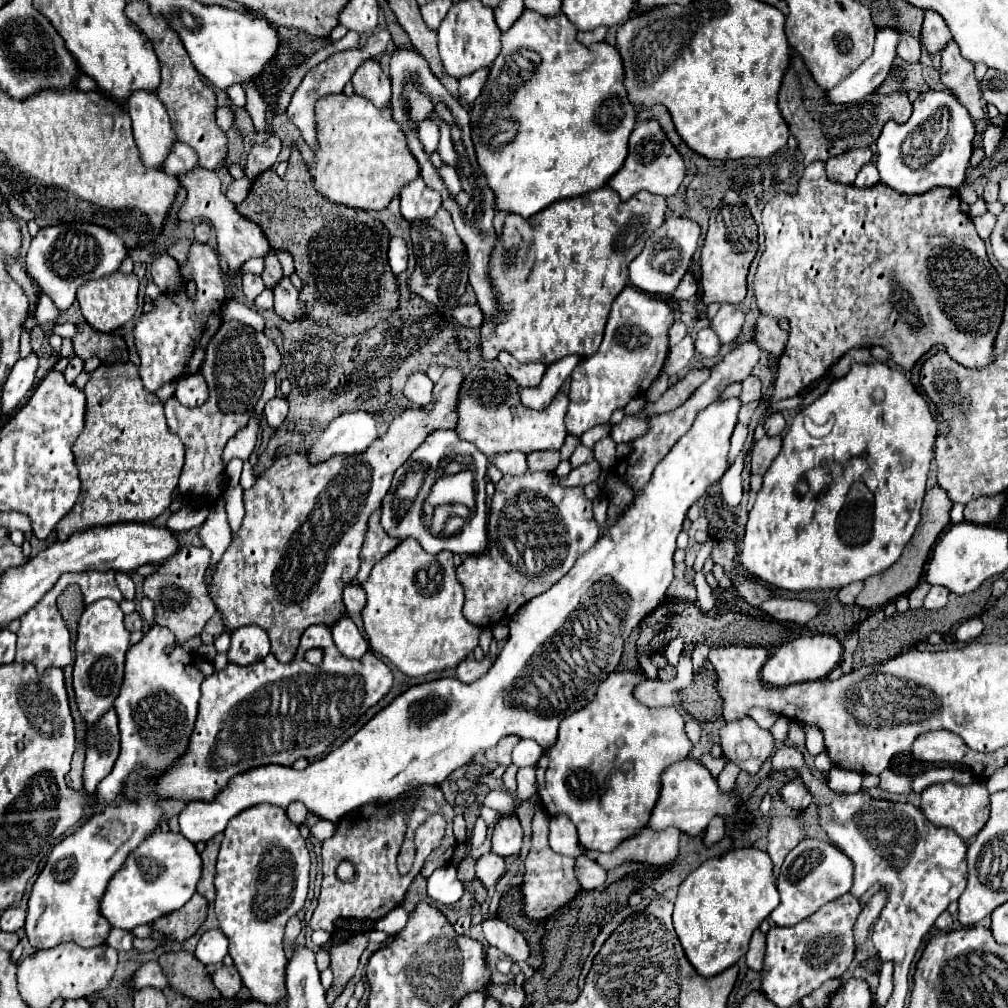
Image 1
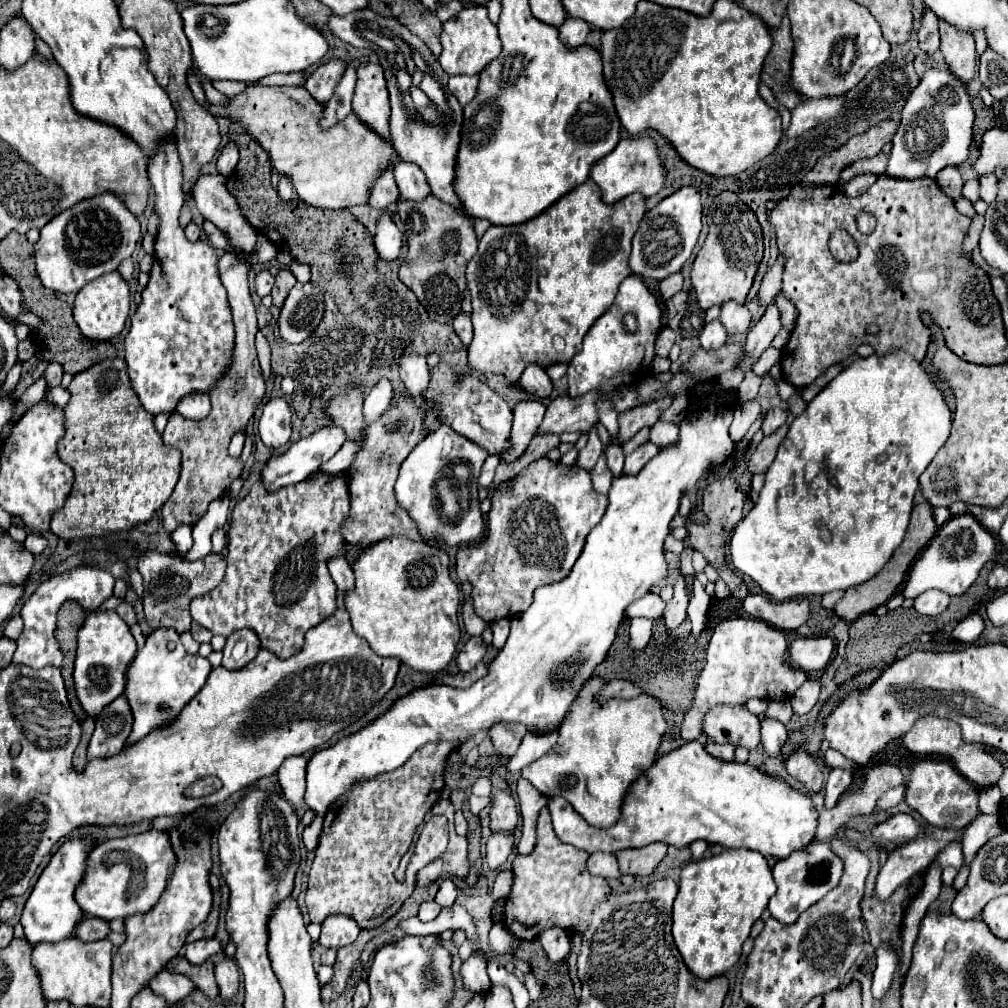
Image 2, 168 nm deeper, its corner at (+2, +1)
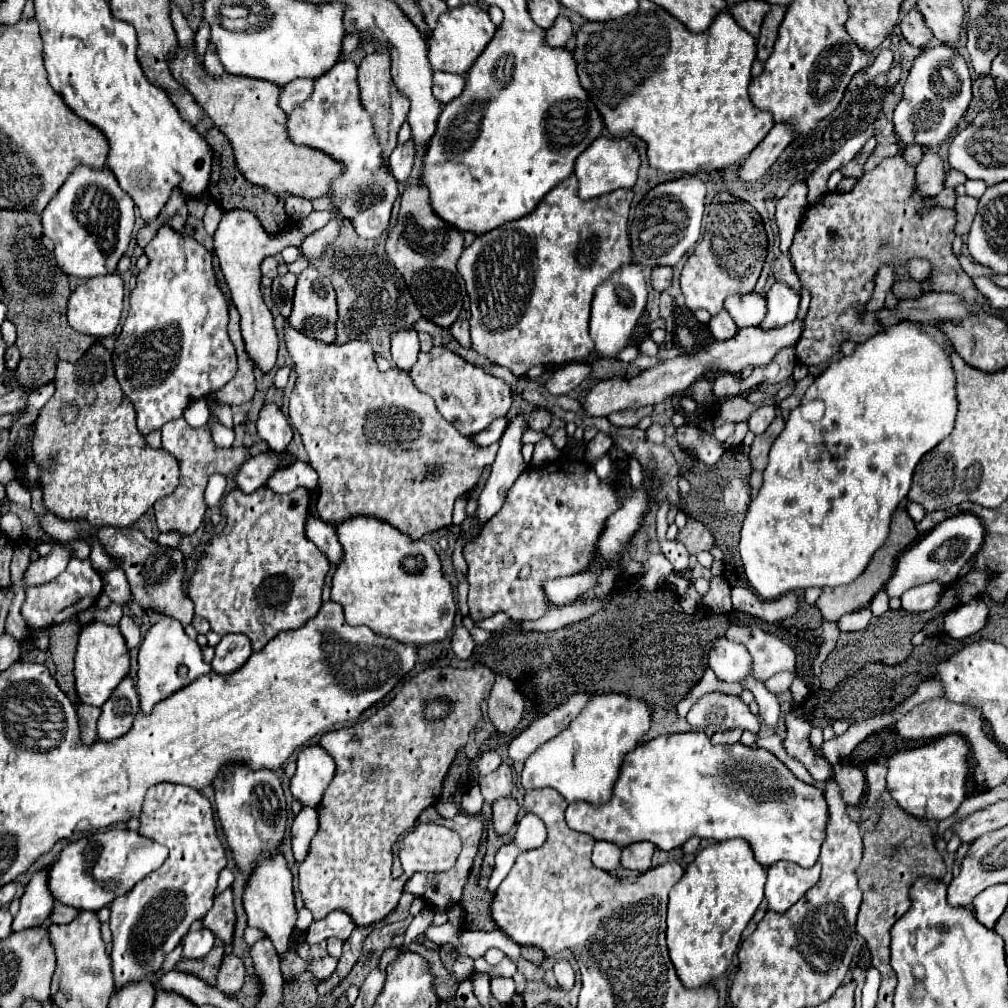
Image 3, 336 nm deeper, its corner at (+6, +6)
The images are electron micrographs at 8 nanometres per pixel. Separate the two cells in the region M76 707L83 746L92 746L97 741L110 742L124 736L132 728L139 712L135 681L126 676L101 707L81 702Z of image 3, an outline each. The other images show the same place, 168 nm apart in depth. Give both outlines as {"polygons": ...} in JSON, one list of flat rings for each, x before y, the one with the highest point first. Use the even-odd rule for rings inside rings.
{"polygons":[[[126,676,116,686,100,710,97,741,110,742,129,732,139,712,139,696,131,676]],[[79,703,77,714,79,718,80,741,83,746,92,746,97,742,97,720,100,717,100,707]]]}

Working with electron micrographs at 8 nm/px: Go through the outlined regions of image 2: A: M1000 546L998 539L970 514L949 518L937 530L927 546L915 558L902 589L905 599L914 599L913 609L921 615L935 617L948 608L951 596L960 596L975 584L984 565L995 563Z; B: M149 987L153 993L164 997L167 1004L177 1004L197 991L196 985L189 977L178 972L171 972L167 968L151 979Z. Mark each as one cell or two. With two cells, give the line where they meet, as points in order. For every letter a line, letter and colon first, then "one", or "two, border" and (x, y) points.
A: two, border (950, 596), (939, 589), (931, 588), (920, 592), (913, 598)
B: one

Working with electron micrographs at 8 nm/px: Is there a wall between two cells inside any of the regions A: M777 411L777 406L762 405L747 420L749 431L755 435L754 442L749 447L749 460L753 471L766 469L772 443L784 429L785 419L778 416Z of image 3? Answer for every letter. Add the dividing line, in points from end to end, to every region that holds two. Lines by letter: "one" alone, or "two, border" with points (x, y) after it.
A: two, border (777, 415), (763, 432), (755, 435)

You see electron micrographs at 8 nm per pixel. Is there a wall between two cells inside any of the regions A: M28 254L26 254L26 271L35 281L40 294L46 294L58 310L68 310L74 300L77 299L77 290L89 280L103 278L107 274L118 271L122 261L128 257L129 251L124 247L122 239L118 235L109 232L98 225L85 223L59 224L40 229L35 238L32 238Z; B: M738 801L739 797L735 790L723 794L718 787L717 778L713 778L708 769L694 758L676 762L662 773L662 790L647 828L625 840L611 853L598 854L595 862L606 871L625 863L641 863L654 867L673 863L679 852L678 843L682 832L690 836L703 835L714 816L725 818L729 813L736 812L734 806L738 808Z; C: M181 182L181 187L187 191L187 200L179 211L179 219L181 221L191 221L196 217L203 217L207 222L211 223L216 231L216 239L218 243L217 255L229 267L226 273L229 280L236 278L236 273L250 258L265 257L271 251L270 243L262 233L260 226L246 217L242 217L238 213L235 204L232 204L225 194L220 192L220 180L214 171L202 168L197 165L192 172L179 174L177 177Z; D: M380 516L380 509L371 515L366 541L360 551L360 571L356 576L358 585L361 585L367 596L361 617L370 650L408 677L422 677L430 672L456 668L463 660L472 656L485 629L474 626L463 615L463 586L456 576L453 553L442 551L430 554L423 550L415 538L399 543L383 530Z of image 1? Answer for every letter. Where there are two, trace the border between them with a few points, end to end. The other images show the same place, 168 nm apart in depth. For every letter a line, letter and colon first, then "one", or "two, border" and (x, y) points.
A: one
B: two, border (647, 827), (658, 830), (673, 826), (681, 832)
C: one
D: two, border (399, 543), (370, 570), (366, 580), (361, 585)

